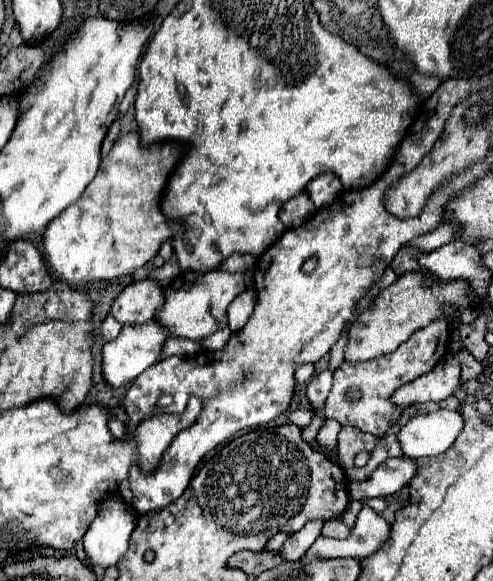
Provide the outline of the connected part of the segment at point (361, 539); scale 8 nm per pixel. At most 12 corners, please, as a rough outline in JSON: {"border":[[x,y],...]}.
{"border":[[371,507],[357,515],[343,541],[317,539],[301,557],[363,559],[389,535],[389,523]]}

